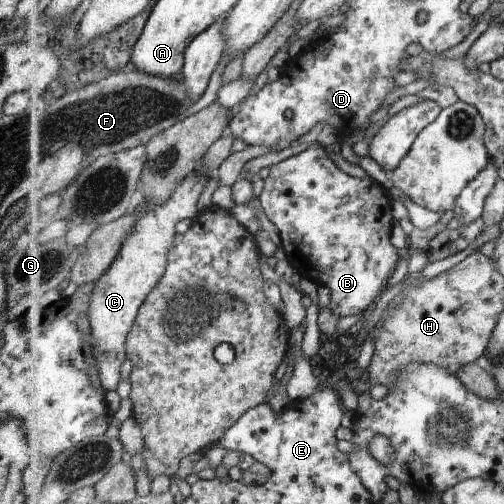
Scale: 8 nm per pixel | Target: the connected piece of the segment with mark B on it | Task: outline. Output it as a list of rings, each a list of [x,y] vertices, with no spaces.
[[[321,144],[311,145],[302,153],[271,166],[259,202],[278,229],[288,262],[303,278],[318,286],[332,311],[340,317],[359,313],[366,315],[370,306],[384,292],[385,284],[397,268],[397,262],[404,256],[401,250],[391,244],[394,219],[391,210],[393,204],[389,200],[391,196],[387,196],[387,189],[371,177],[358,178],[343,172],[329,158],[324,147]]]

